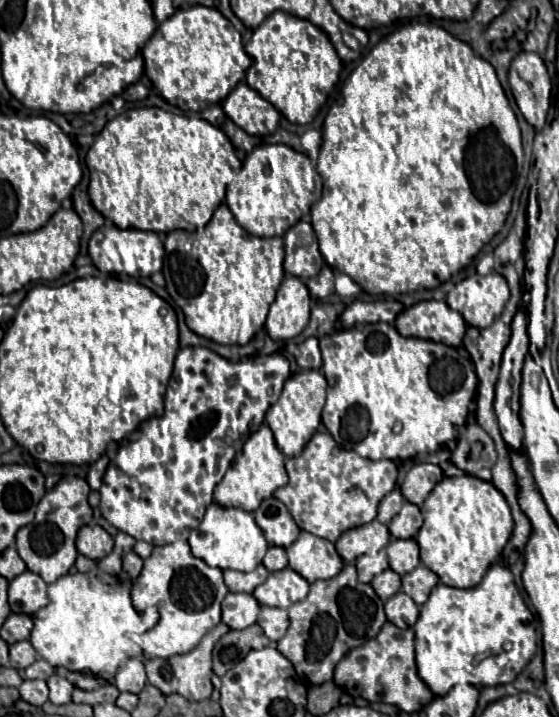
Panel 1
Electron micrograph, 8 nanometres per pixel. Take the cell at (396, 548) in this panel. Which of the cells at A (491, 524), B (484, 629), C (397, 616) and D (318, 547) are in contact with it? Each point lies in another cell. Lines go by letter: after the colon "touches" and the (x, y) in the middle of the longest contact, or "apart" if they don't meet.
A: touches (419, 550)
B: apart
C: apart
D: apart

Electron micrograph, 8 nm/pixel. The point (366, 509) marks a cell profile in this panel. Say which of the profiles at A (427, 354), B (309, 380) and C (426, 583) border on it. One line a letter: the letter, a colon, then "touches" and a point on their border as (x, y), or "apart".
A: touches (356, 451)
B: touches (303, 448)
C: apart

